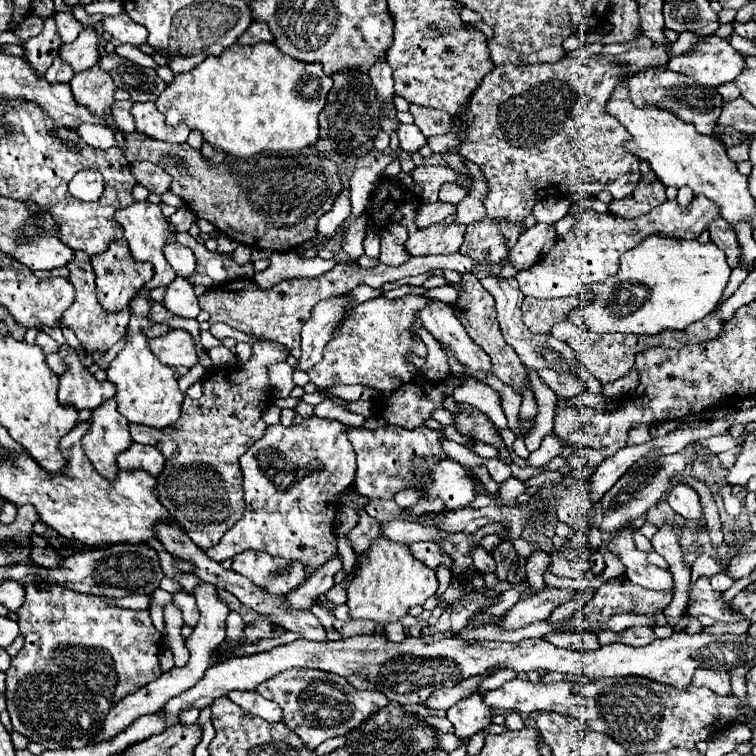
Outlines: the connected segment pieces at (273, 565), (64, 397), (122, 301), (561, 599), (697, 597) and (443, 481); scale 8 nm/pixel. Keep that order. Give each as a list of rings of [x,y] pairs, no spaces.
[[[256,550],[236,554],[232,558],[232,570],[236,574],[244,574],[270,594],[288,594],[304,582],[304,566],[300,566],[300,562],[288,562],[280,556],[270,556]]]
[[[62,346],[58,352],[64,362],[68,364],[68,370],[60,376],[60,390],[58,398],[62,406],[72,406],[76,410],[94,410],[108,398],[116,394],[116,386],[112,382],[98,382],[78,360],[72,348]]]
[[[118,240],[110,246],[110,250],[106,250],[100,256],[92,256],[92,266],[94,266],[94,274],[96,274],[96,284],[98,284],[98,302],[108,310],[108,312],[116,312],[122,310],[124,306],[128,306],[128,302],[132,300],[132,296],[136,294],[136,290],[140,290],[146,282],[152,280],[152,266],[148,262],[136,262],[128,250],[128,242]]]
[[[544,588],[542,592],[538,592],[536,596],[518,602],[516,606],[512,606],[506,614],[504,614],[504,622],[502,628],[506,630],[518,630],[524,628],[532,622],[540,622],[540,620],[548,620],[550,614],[570,602],[578,592],[576,590],[550,590]]]
[[[702,576],[698,578],[696,584],[692,584],[692,590],[690,590],[690,614],[692,616],[700,616],[700,614],[708,614],[712,616],[716,622],[740,622],[744,620],[734,608],[730,602],[726,602],[722,598],[720,592],[712,590],[710,586],[710,578]]]
[[[446,458],[434,466],[432,484],[418,490],[424,496],[444,500],[448,510],[458,510],[468,506],[476,498],[474,484],[474,476],[468,468],[454,462],[452,458]]]

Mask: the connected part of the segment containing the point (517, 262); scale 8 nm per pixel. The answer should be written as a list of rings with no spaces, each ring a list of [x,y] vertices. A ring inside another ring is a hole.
[[[534,224],[520,236],[518,244],[510,250],[510,264],[518,270],[534,266],[544,254],[548,254],[548,250],[552,250],[556,238],[558,234],[552,224]]]

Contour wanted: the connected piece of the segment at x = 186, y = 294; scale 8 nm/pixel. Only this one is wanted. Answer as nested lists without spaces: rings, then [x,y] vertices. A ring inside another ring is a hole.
[[[176,278],[172,284],[168,284],[168,290],[164,294],[164,306],[168,312],[178,316],[180,304],[198,304],[198,298],[194,294],[194,286],[186,278]]]

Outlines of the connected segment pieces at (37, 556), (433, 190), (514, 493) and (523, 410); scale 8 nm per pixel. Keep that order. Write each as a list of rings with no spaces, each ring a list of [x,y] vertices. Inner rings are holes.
[[[32,534],[30,536],[30,544],[32,544],[32,550],[30,550],[30,558],[34,564],[42,566],[42,568],[56,568],[60,564],[60,556],[58,552],[46,544],[46,540],[38,534]]]
[[[416,166],[410,176],[422,188],[422,202],[436,202],[442,184],[452,182],[452,170],[446,166]]]
[[[510,478],[510,480],[506,480],[506,482],[500,486],[500,498],[504,500],[504,504],[516,506],[516,504],[518,504],[516,498],[518,498],[520,494],[524,494],[524,490],[526,490],[524,482],[520,482],[520,480],[516,480],[516,478]]]
[[[524,390],[522,392],[524,396],[522,396],[522,406],[520,406],[520,416],[522,418],[534,418],[534,414],[538,412],[536,410],[536,398],[534,398],[534,392],[532,390]]]

